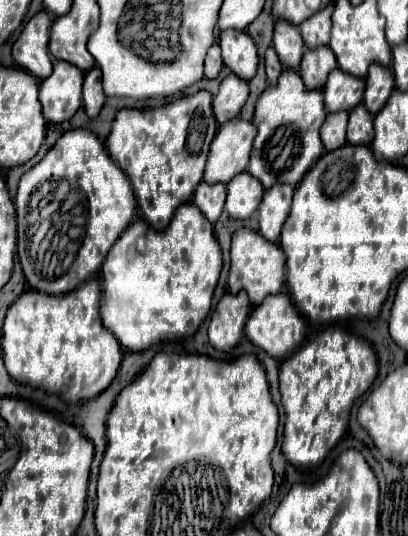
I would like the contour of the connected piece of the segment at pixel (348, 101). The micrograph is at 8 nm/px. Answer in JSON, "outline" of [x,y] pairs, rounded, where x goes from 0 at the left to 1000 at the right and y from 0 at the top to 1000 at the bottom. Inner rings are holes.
{"outline":[[[831,125],[816,129],[792,162],[801,207],[831,207],[831,203],[860,207],[870,196],[890,188],[890,170],[895,170],[895,147],[841,136]]]}

